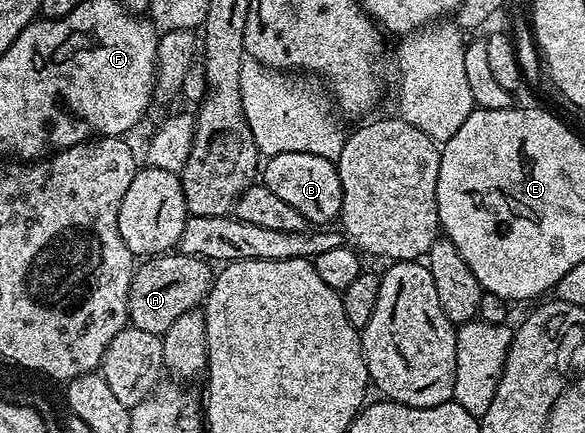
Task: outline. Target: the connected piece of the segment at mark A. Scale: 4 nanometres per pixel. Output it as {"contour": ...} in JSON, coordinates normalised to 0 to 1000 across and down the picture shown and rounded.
{"contour":[[[285,584],[238,605],[219,677],[221,753],[279,774],[308,723],[333,716],[350,693],[362,651],[359,617],[354,600],[309,584]]]}

